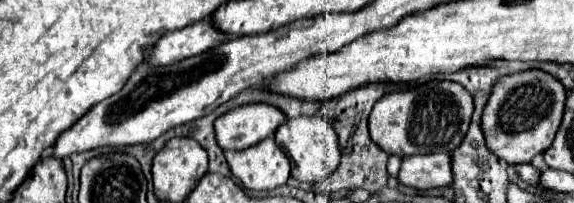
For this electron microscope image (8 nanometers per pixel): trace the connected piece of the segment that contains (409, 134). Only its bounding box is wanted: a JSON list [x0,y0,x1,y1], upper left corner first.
[368,80,474,158]

